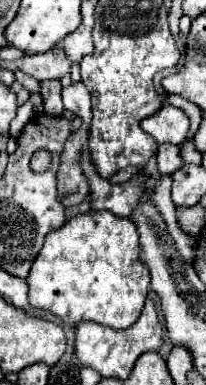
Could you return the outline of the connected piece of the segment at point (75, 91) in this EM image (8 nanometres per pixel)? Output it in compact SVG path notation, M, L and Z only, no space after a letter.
M82 82L72 83L62 89L62 101L64 108L74 112L78 118L82 118L82 124L90 124L92 106L90 106L90 94L84 88Z

